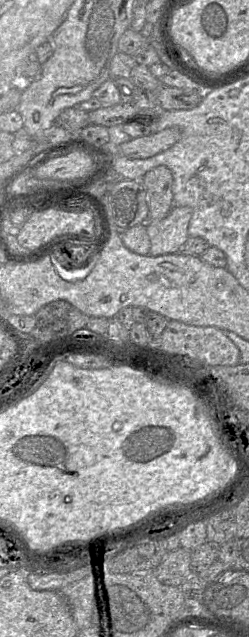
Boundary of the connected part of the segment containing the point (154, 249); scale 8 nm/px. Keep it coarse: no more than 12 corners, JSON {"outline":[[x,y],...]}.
{"outline":[[174,206],[146,222],[149,255],[180,252],[192,208]]}

